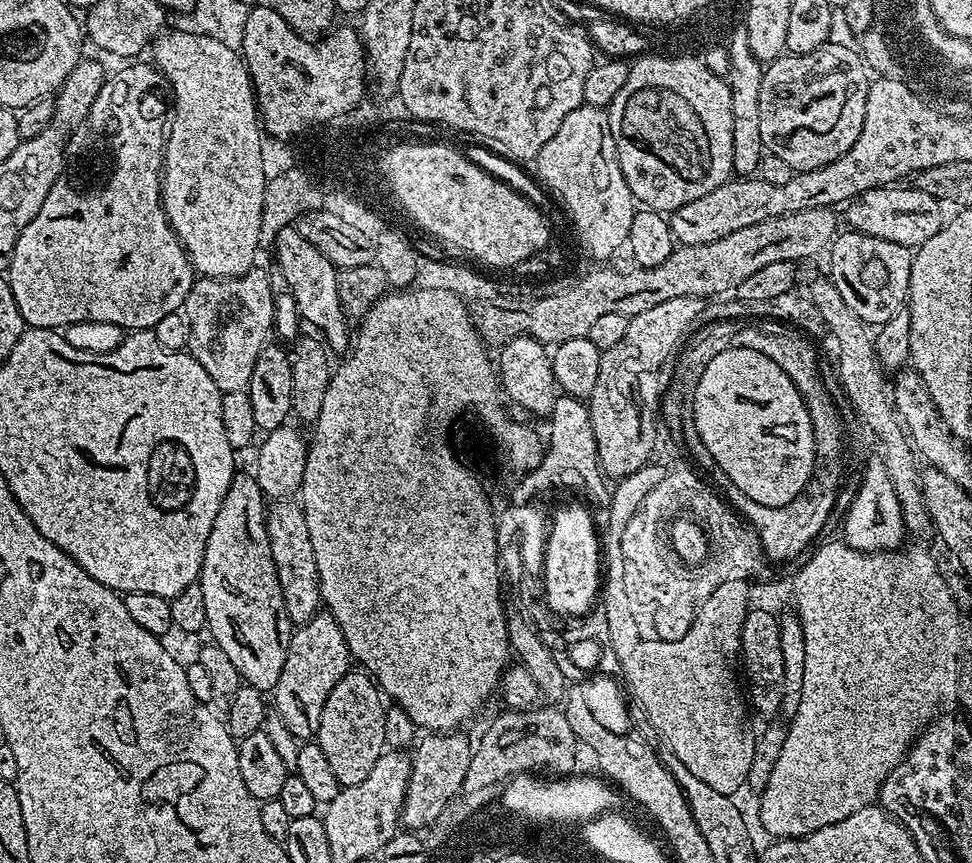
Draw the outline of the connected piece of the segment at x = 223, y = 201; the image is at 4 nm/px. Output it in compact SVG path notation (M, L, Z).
M197 32L189 36L161 34L150 48L151 59L167 78L174 101L164 145L162 195L164 213L168 215L177 238L184 243L193 269L201 277L224 280L227 276L243 276L249 272L257 263L256 252L261 251L259 231L262 230L266 181L264 148L260 145L262 120L258 115L256 90L248 76L243 55L212 36Z

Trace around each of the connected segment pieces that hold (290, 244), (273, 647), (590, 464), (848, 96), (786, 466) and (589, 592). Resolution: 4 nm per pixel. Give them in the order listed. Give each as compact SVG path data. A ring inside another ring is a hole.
M295 226L278 229L274 241L275 250L276 260L280 263L278 272L285 276L289 284L299 315L304 320L308 319L321 332L319 335L323 337L333 353L347 353L350 348L350 332L348 336L350 320L339 300L336 265L328 261L314 246L310 246L310 242L306 242L306 238L298 234Z
M237 471L230 482L230 490L226 490L226 498L222 498L218 518L214 518L210 538L206 542L198 583L202 586L202 598L206 602L206 632L216 639L213 640L215 647L221 648L226 658L234 662L243 683L261 690L275 689L278 674L282 674L282 666L286 662L294 625L286 614L286 602L282 598L282 586L278 582L278 570L270 550L266 497L251 471Z
M557 395L548 423L550 423L550 438L548 436L544 458L536 468L513 485L511 505L531 505L538 500L536 499L538 496L552 488L580 490L584 492L587 503L592 502L598 506L604 501L604 504L610 492L608 488L606 490L604 484L606 478L600 470L597 443L594 442L593 422L590 420L587 405L579 397Z
M835 40L806 54L789 53L771 61L765 67L758 94L759 129L765 151L778 155L798 174L812 172L844 156L861 133L870 84L859 51Z
M729 346L722 350L710 358L710 366L706 366L698 382L694 394L694 418L702 448L724 471L723 479L730 479L741 490L742 496L763 506L784 507L792 499L805 495L816 471L814 426L803 394L778 362L770 362L766 354L753 348Z
M564 504L556 513L552 512L546 532L542 600L556 616L586 617L597 603L602 588L602 540L599 535L584 535L592 516L588 508L580 504ZM574 535L579 540L575 540Z

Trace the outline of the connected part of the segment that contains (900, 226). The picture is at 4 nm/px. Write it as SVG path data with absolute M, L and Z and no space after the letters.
M911 186L871 188L853 196L847 201L847 208L847 227L851 231L870 234L874 238L886 238L886 242L898 242L898 246L906 246L910 250L934 238L934 234L938 234L938 230L946 223L941 201Z

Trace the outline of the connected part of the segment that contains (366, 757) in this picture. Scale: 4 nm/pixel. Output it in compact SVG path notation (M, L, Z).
M350 670L344 675L342 682L338 682L334 690L330 690L330 698L326 698L326 706L322 706L322 718L314 740L319 744L322 754L326 754L326 762L330 762L334 778L338 778L343 787L361 784L366 774L374 770L374 762L378 762L378 758L386 751L385 711L382 693L367 671Z

